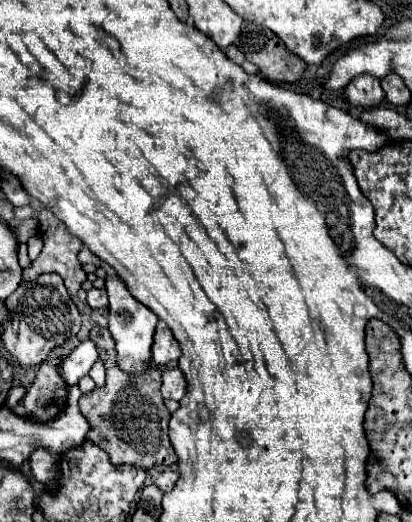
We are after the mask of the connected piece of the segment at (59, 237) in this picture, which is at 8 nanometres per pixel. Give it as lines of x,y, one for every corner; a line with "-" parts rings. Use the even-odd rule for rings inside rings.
43,208
39,212
39,234
43,238
43,250
37,256
37,260
33,260
31,266
23,270
23,280
35,280
43,272
55,272
55,274
61,274
70,296
74,296
79,292
81,284
87,280
87,274
81,268
81,262
77,260
77,254
83,246
81,240
77,240
73,234
69,234
65,224
61,224
61,220
57,220
53,216
53,212
49,212
49,208

